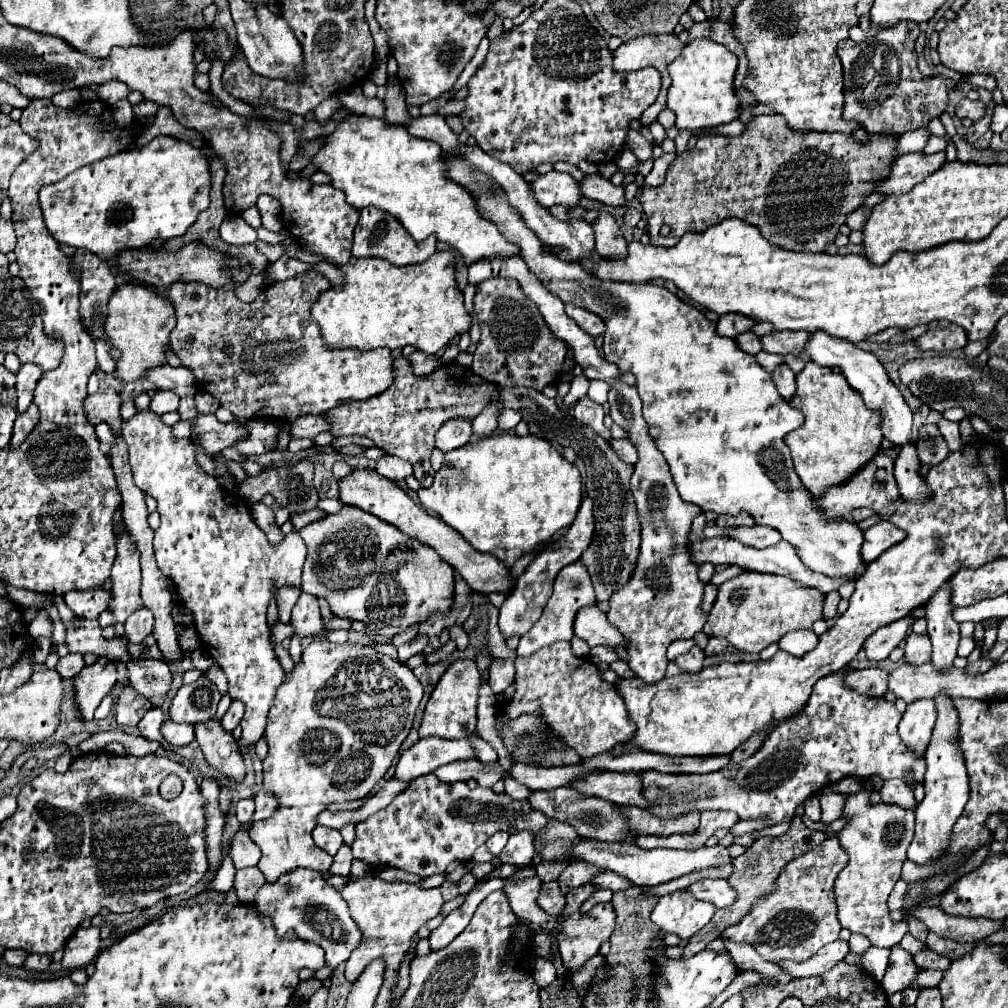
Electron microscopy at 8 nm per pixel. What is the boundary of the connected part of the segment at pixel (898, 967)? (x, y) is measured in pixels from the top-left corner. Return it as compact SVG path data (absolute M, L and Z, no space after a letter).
M893 945L891 955L889 955L889 967L881 981L881 987L887 995L893 995L905 989L917 977L917 973L919 969L913 963L913 957L901 945Z

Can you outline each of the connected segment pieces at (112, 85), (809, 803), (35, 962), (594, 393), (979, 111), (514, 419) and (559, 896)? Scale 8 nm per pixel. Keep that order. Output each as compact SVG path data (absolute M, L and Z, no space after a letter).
M107 81L107 83L101 83L99 85L97 95L99 95L101 101L113 105L113 103L117 103L121 99L127 99L129 87L125 83L121 83L121 81Z
M811 796L805 801L804 811L804 814L814 822L821 820L821 807L816 796Z
M33 953L25 961L25 969L31 969L31 971L45 971L49 965L51 965L51 955Z
M591 381L591 387L589 387L589 397L595 401L595 403L607 403L607 393L613 385L611 383L605 383L605 381Z
M963 99L961 105L957 107L957 117L959 119L965 119L967 117L971 121L979 121L985 115L985 111L987 111L987 107L985 107L985 103L981 99L977 99L977 101Z
M505 409L501 411L501 417L499 417L499 429L501 431L511 431L515 429L515 425L521 421L521 415L513 409Z
M543 883L537 897L537 905L547 913L559 913L565 909L565 895L559 891L557 883Z

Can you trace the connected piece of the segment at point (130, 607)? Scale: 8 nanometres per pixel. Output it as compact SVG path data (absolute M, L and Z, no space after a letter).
M121 533L117 539L117 559L111 571L111 601L109 611L113 613L113 629L115 637L125 637L125 621L127 617L141 609L139 585L141 585L141 571L139 571L139 553L133 547L129 533Z

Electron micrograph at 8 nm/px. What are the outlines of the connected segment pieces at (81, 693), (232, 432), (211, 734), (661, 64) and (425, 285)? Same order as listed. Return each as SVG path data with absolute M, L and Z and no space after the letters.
M99 657L93 665L83 667L77 677L73 677L75 705L83 721L93 719L93 711L99 707L101 699L113 689L117 681L117 669L107 657Z
M199 415L191 427L193 433L199 433L201 445L209 455L217 455L225 447L231 447L247 437L247 429L241 421L221 423L215 415Z
M209 719L205 723L195 723L195 741L199 743L199 749L203 751L205 759L211 767L215 767L219 773L227 775L229 781L241 783L245 777L245 765L243 757L239 753L237 741L231 733L225 733L219 725L221 721Z
M649 35L649 37L637 37L629 43L619 45L619 49L613 53L613 69L615 71L639 71L645 67L655 67L661 73L663 87L657 97L657 101L647 109L647 115L641 117L641 125L649 127L657 115L665 109L667 105L667 91L671 85L671 77L667 73L667 65L673 63L685 43L679 41L677 35Z
M435 251L427 261L405 267L395 267L377 257L351 257L351 261L341 269L347 275L347 283L341 287L331 287L311 309L311 317L319 323L325 343L333 349L371 351L377 347L403 349L411 345L417 351L433 355L441 347L449 345L451 339L467 333L471 327L471 315L463 305L463 293L455 281L455 255L451 251Z

